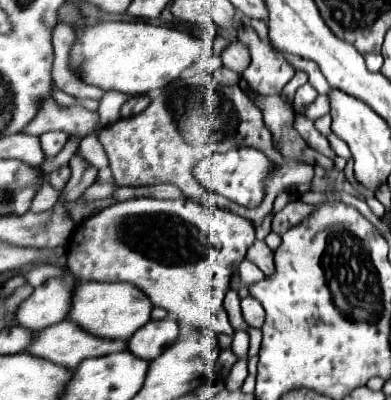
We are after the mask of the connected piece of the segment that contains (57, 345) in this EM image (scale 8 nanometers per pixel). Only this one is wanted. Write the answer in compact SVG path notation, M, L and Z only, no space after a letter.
M64 320L64 322L58 322L56 326L48 326L48 330L40 330L36 332L34 336L34 342L32 346L28 348L30 354L34 356L40 356L40 358L46 358L54 364L60 364L68 370L76 370L76 366L86 360L86 358L94 358L94 356L106 356L106 354L112 354L112 352L124 352L126 350L126 340L106 340L106 338L98 338L86 330L82 330L78 324L70 322L70 320Z

